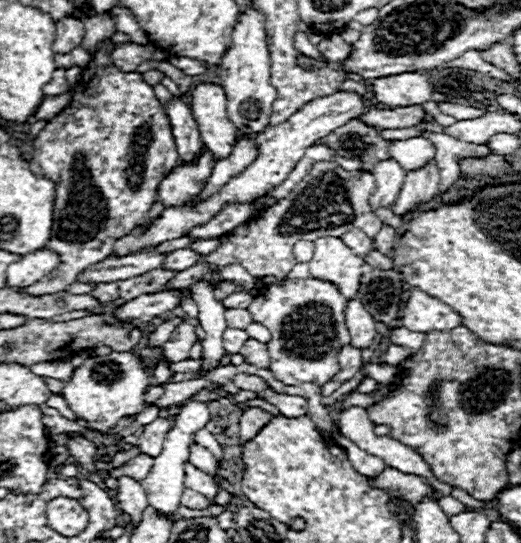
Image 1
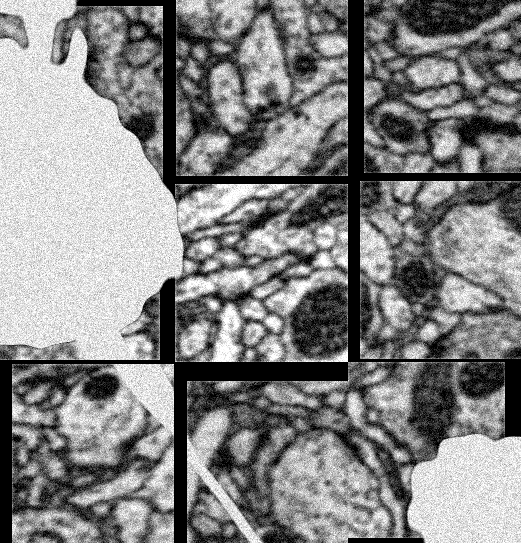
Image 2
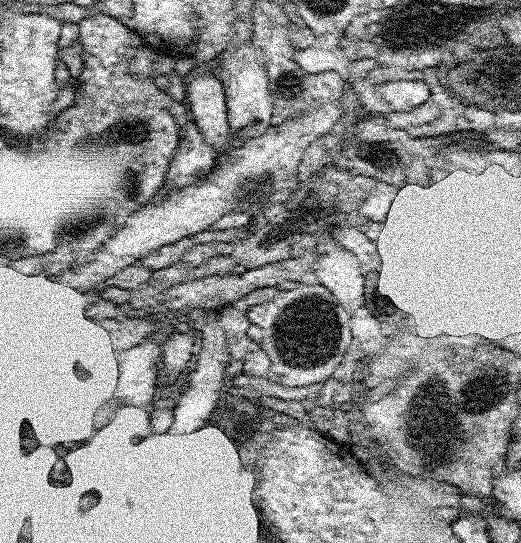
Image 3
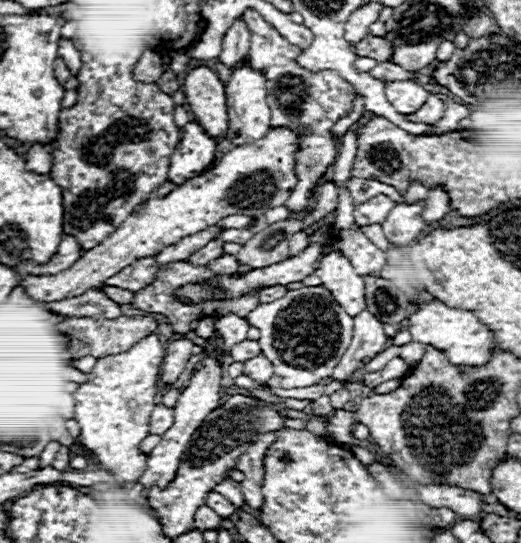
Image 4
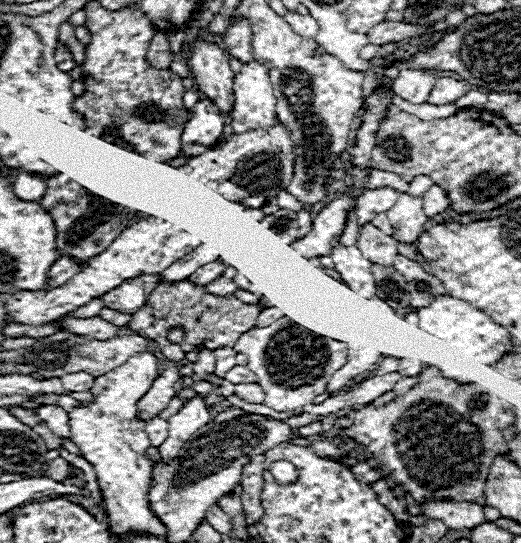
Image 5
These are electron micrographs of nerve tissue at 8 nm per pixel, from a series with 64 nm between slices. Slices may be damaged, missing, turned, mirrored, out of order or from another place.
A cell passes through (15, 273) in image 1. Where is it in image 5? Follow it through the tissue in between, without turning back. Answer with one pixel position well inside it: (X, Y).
(65, 267)

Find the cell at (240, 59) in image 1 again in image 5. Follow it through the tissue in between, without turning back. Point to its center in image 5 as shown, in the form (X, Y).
(255, 98)

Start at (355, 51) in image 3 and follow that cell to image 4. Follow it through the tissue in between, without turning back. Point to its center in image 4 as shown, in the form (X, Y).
(378, 49)

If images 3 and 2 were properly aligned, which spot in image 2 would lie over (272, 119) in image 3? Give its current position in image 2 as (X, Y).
(291, 101)

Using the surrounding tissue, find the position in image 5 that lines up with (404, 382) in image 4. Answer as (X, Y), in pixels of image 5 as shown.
(398, 395)

